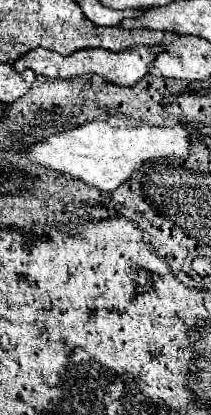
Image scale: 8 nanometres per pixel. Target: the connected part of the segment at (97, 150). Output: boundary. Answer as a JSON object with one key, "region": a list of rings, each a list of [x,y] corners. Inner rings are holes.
{"region":[[[91,121],[81,127],[61,131],[49,135],[37,143],[23,147],[17,155],[37,163],[41,167],[49,167],[53,171],[71,175],[85,185],[97,187],[101,191],[113,191],[123,181],[131,177],[131,173],[143,161],[157,159],[185,159],[189,155],[189,137],[191,129],[183,125],[175,127],[113,127],[107,121]]]}

